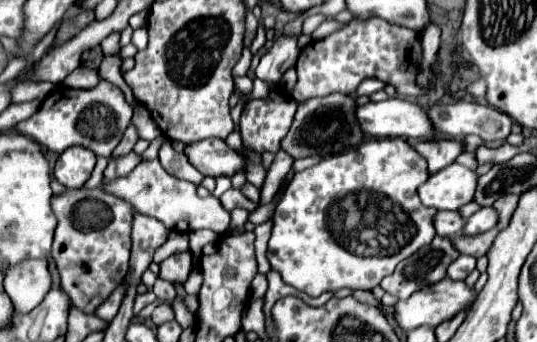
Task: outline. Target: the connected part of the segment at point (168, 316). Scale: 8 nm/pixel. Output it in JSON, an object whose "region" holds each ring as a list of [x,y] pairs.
{"region":[[[161,304],[161,306],[157,306],[155,310],[153,310],[153,322],[159,326],[159,324],[163,324],[163,322],[169,322],[169,320],[173,320],[175,318],[175,314],[173,314],[173,308],[169,306],[169,304]]]}

